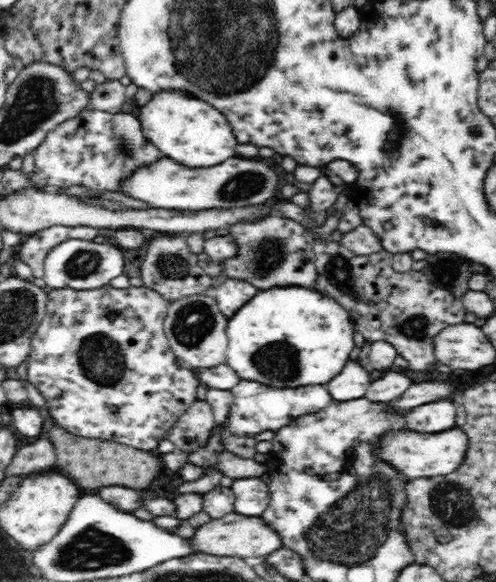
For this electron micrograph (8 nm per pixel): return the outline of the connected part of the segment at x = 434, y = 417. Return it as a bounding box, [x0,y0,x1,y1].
[408,400,456,434]

